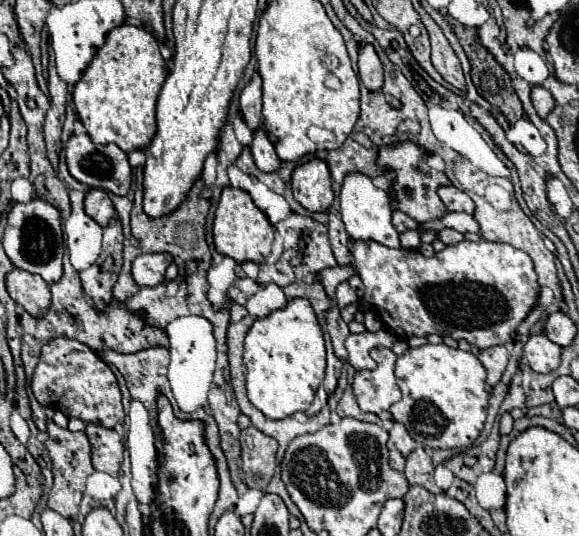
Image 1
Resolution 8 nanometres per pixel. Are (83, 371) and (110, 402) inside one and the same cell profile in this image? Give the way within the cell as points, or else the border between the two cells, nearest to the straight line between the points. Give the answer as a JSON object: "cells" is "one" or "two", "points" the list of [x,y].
{"cells":"one","points":[[96,386]]}

